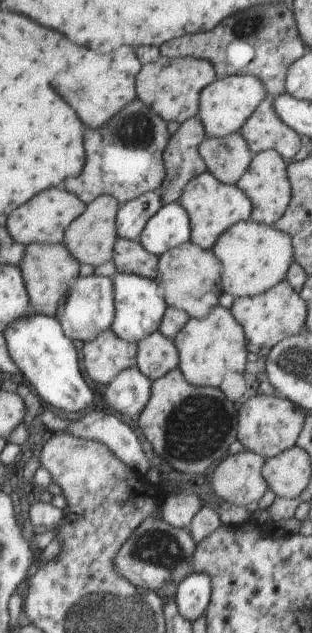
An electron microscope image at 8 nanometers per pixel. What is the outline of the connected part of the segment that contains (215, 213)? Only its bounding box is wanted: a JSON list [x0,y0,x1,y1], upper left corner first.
[177,169,251,250]

